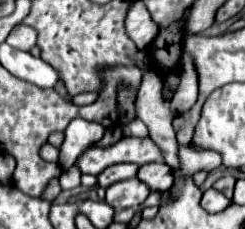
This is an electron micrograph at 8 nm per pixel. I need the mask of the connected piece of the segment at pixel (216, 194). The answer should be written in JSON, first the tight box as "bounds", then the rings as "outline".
{"bounds":[201,187,229,213],"outline":[[[211,187],[211,189],[207,189],[207,191],[203,193],[201,205],[203,205],[203,209],[209,211],[209,213],[219,213],[219,211],[223,211],[223,209],[229,205],[229,199],[227,199],[221,191],[217,191],[217,189]]]}

